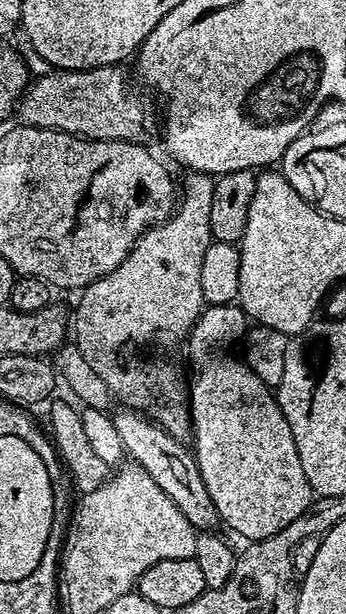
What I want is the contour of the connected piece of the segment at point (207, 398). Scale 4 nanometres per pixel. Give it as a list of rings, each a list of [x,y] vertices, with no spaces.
[[[239,304],[208,305],[200,314],[190,334],[191,341],[193,340],[192,353],[196,357],[209,357],[205,359],[200,374],[191,378],[190,408],[192,432],[194,442],[196,441],[196,466],[200,468],[206,491],[210,491],[217,518],[223,524],[225,521],[234,532],[249,537],[249,542],[255,543],[273,537],[275,533],[282,531],[282,527],[290,527],[294,519],[308,512],[313,504],[314,494],[306,479],[306,471],[302,471],[302,459],[298,459],[298,447],[294,447],[290,423],[286,423],[273,390],[264,385],[262,379],[258,379],[258,375],[254,375],[254,371],[243,360],[235,361],[232,357],[212,353],[212,349],[218,348],[223,341],[236,336],[239,338],[245,329],[246,318]]]

